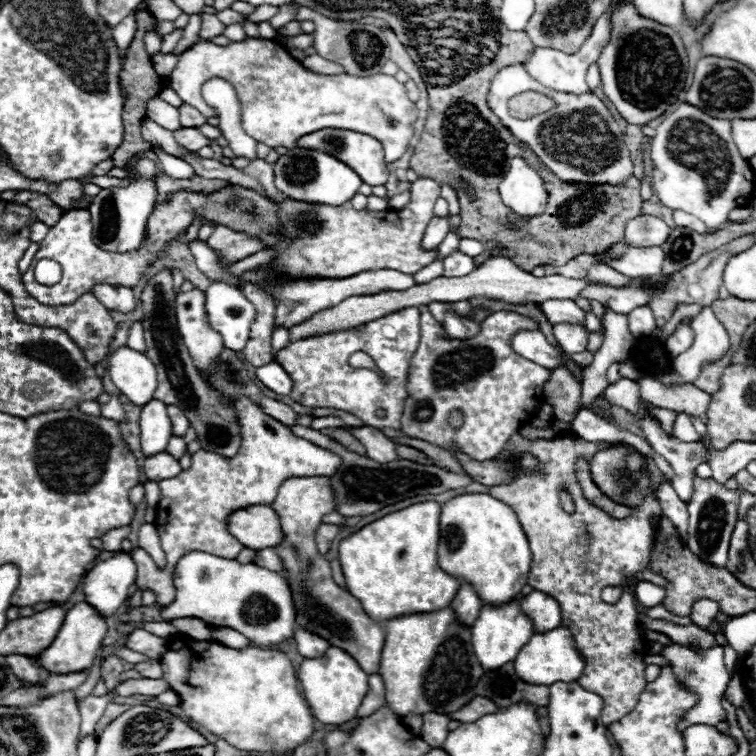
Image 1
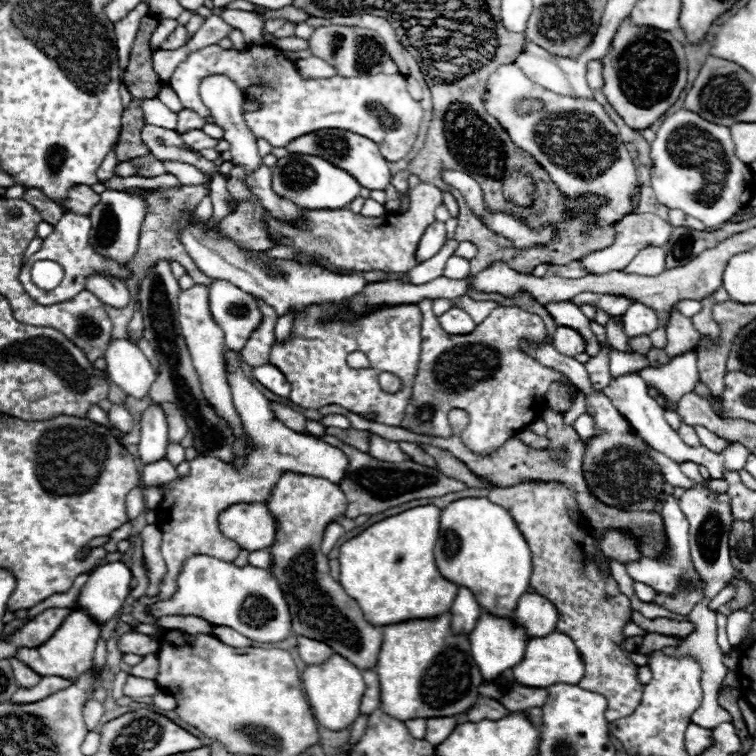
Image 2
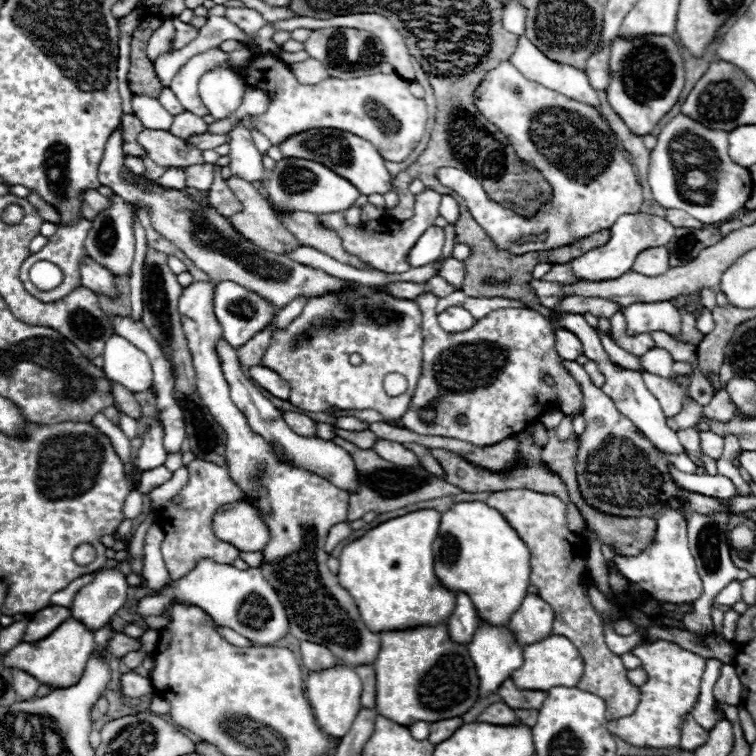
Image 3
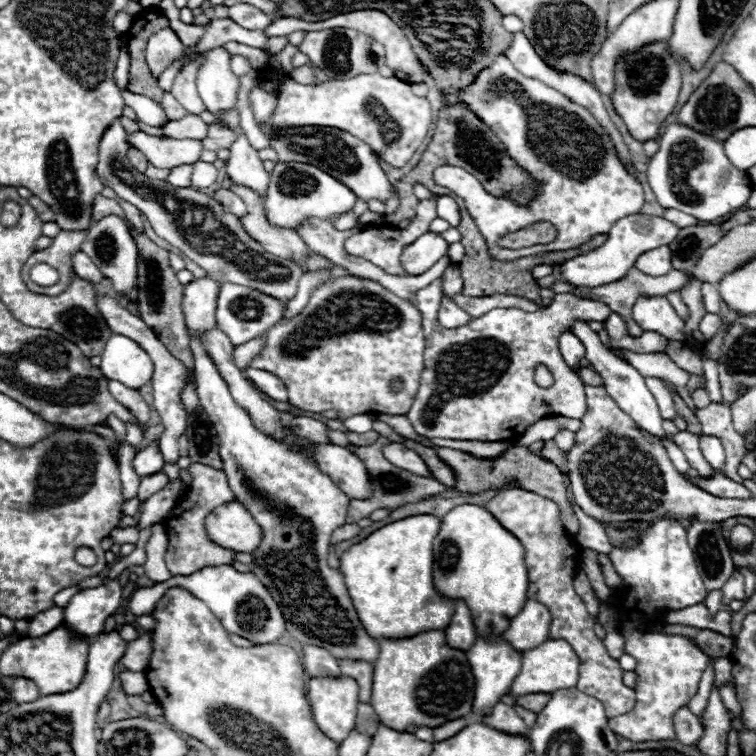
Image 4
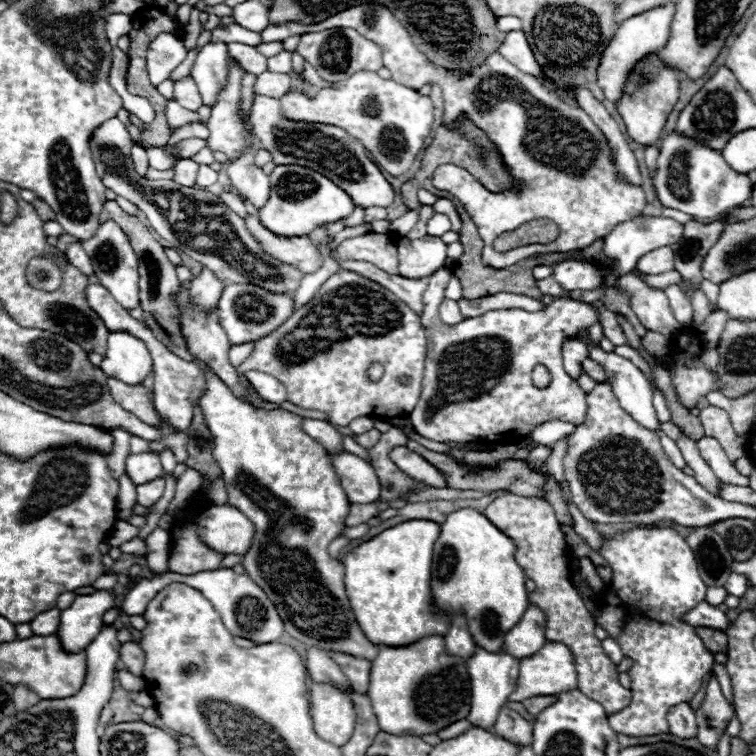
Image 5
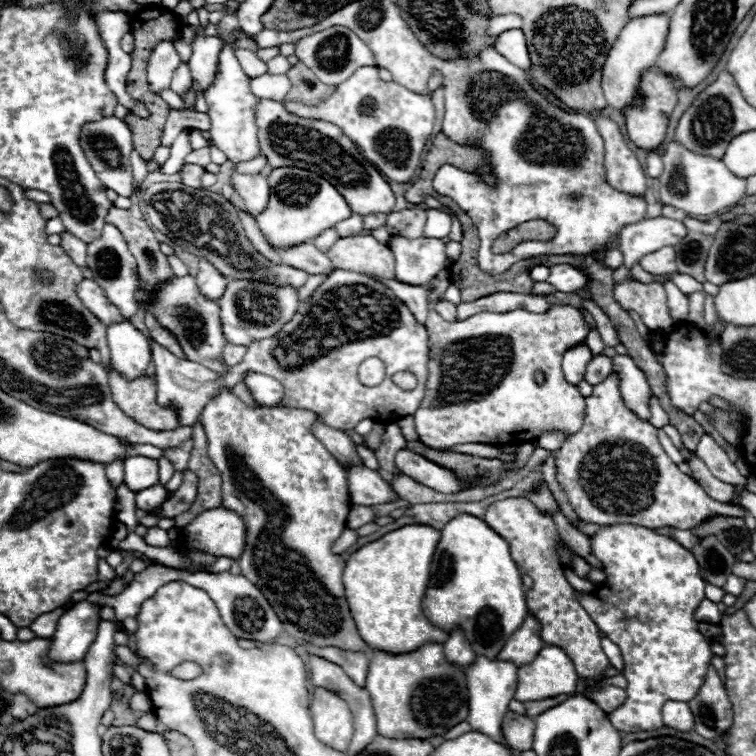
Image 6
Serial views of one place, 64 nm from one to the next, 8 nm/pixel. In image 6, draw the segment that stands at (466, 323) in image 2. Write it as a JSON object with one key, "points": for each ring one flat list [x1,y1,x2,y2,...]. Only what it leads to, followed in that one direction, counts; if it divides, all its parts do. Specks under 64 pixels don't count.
{"points":[[446,300,438,302,438,304,436,304,436,312,438,312,444,320,448,320,448,322,454,322,454,320,456,320,456,304,452,304,452,302,446,302]]}

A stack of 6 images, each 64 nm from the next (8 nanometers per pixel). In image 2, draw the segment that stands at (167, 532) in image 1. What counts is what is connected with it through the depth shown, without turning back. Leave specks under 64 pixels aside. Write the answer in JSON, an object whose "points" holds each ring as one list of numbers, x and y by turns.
{"points":[[224,350,226,360,230,362,228,384,232,388,234,408,244,424,246,438,252,442,252,450,246,454,246,462,242,468,234,468,234,464,220,462,214,456,198,454,190,462,190,472,184,478,176,478,164,484,164,500,156,508,156,526,162,532,162,556,166,560,168,572,160,582,160,600,168,600,176,592,176,576,182,570,182,564,192,554,208,554,218,560,232,562,240,554,240,546,224,538,218,526,218,516,232,504,266,504,276,480,284,472,300,472,310,476,320,476,338,484,346,472,348,458,334,446,324,444,312,436,298,434,286,428,280,420,274,418,268,400,252,386,252,382,242,374,238,352]]}

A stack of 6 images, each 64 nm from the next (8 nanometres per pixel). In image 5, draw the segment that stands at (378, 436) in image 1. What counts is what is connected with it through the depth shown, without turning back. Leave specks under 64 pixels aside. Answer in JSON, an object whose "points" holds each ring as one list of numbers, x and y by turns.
{"points":[[396,446,392,448,390,452,390,460,406,474,410,474,412,478,416,480,422,480,434,488,446,488,446,482,442,478,442,474,432,466,428,464,420,454,408,450,406,446]]}

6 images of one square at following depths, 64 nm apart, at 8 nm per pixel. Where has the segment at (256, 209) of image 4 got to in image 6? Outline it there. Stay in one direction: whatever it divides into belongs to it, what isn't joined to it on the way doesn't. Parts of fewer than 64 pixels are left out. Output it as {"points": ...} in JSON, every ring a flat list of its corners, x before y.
{"points":[[304,242,304,244,298,244,298,246,292,246,292,248,276,248,276,254,280,256,280,260,292,268,300,268,308,274,320,274,320,272,326,272,332,266,330,258,320,252,312,242]]}

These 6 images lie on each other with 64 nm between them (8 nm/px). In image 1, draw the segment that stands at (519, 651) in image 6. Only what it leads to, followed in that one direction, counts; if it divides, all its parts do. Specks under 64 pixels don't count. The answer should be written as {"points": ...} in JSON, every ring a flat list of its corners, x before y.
{"points":[[534,590,532,594,528,594,522,600,522,610,532,618,536,632,552,630,562,620,560,604,552,596,548,596,546,592,540,592,540,590]]}

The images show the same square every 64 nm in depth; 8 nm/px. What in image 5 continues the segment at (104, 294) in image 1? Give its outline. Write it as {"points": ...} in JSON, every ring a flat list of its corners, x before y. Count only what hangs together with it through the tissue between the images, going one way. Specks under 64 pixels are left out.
{"points":[[76,242,68,248,68,262,74,266,74,268,80,268,80,272,84,276,92,276,94,274,94,268,92,268,92,262,88,260,88,254,84,252,82,244]]}

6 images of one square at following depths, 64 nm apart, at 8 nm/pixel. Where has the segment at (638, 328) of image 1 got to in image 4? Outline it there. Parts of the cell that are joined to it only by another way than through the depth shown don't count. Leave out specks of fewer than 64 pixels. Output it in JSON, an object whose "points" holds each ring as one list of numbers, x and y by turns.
{"points":[[664,296,638,298,632,308,632,318,644,332,658,332,668,340,686,340,684,320]]}

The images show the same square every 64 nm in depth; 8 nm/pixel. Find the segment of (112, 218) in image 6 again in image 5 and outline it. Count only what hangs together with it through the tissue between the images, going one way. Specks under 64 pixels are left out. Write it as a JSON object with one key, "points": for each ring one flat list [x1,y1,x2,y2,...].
{"points":[[106,200,104,202,104,212,100,214,100,220,108,220,114,218,126,232,126,236,132,242,132,248,136,250,138,256,138,274,140,274,140,308,144,312,144,322,148,328,152,328,154,336,170,350,176,352,176,356,184,358,184,360,194,360,192,354,188,352,186,340,182,336,182,328,180,328,180,310,176,306,176,292,180,290,180,282,176,278,176,270,172,266,172,262,166,258,164,248,152,238,152,234,148,232,146,226,142,226,142,222,134,216,128,216,126,212,116,212,116,202,114,200]]}

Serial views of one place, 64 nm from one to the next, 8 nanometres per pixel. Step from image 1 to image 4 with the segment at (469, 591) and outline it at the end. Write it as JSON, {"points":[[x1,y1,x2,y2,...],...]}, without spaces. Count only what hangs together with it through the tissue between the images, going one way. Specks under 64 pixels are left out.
{"points":[[464,600,456,602,456,610,454,610,452,620,446,628,446,640,452,648,460,648,464,652,476,640,476,628,474,628,474,622,472,622,472,614,470,614,470,608,466,606]]}

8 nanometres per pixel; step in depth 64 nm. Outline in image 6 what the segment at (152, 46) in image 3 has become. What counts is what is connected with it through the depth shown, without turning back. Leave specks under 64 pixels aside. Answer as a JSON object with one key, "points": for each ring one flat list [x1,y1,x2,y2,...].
{"points":[[162,40,162,44,156,44,156,50,152,50,152,56,148,60,148,84,152,92,160,92,162,88,170,86,172,74,180,64,180,56,176,50,170,50,170,40]]}

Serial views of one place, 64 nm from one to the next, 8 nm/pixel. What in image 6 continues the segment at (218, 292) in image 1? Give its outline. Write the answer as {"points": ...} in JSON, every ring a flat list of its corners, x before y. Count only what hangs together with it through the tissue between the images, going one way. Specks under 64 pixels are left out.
{"points":[[232,280,224,290,224,296,218,300,218,304,220,304,222,332,228,338,228,342,236,346,248,346,250,342,274,336,288,320,292,320,292,316,300,306,300,298,296,290,290,286,278,288,262,282]]}

